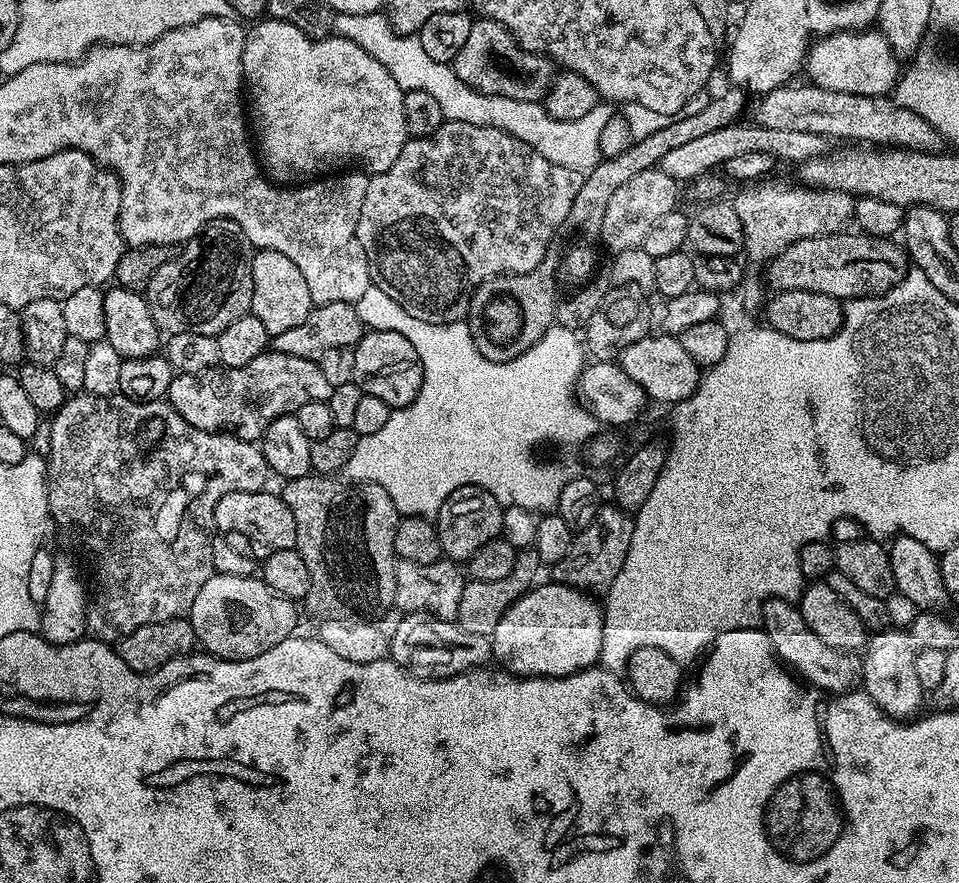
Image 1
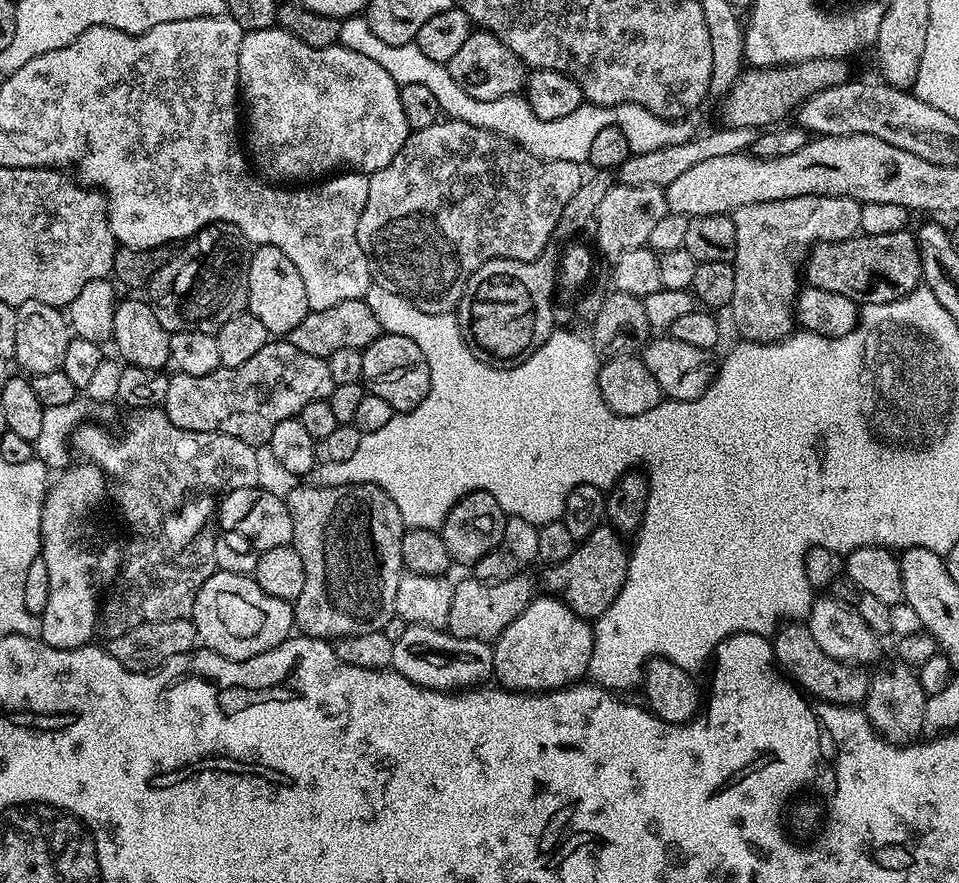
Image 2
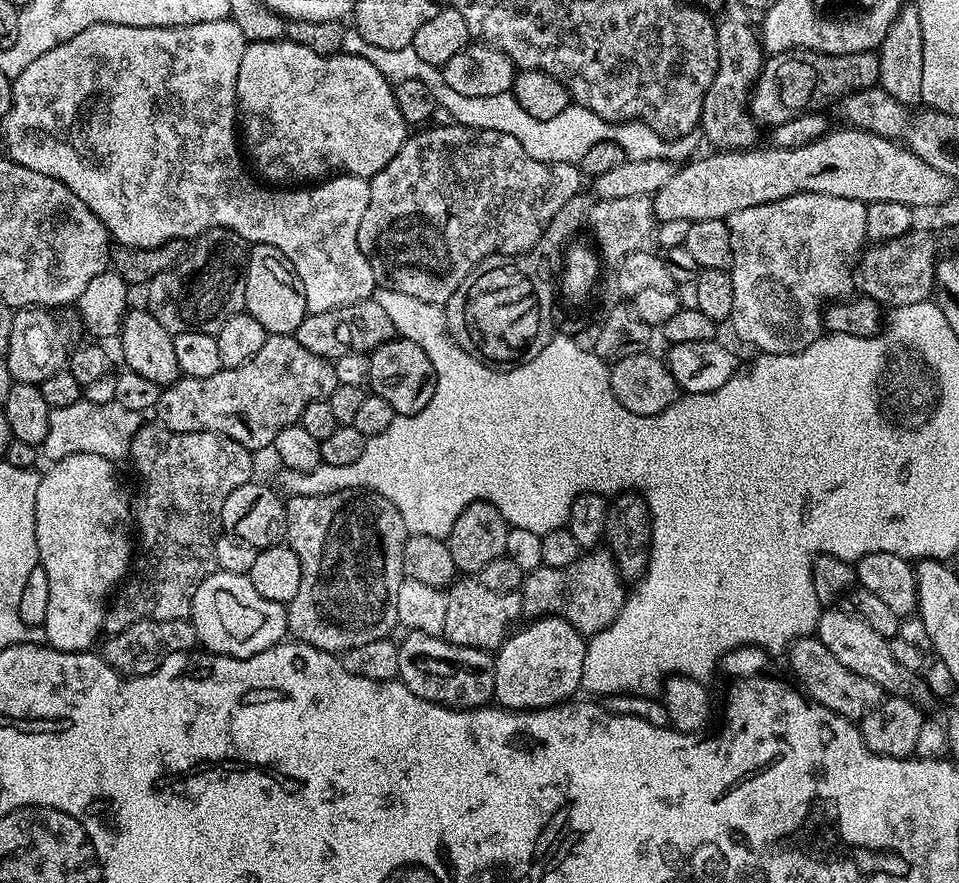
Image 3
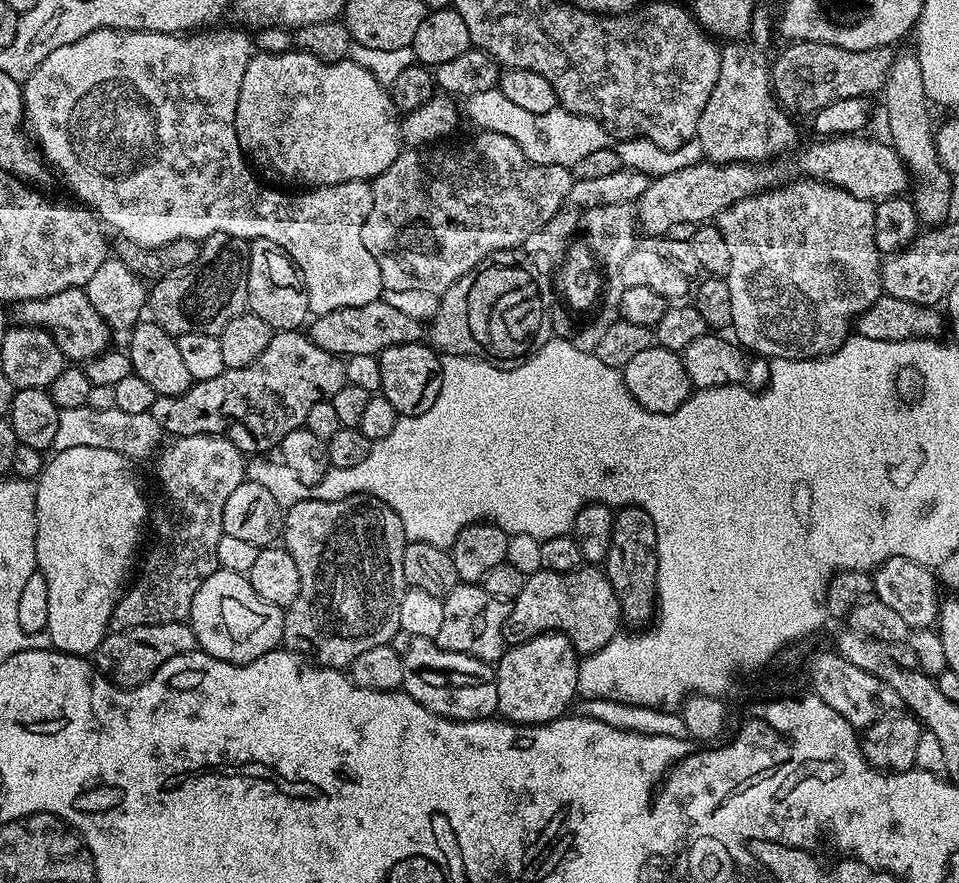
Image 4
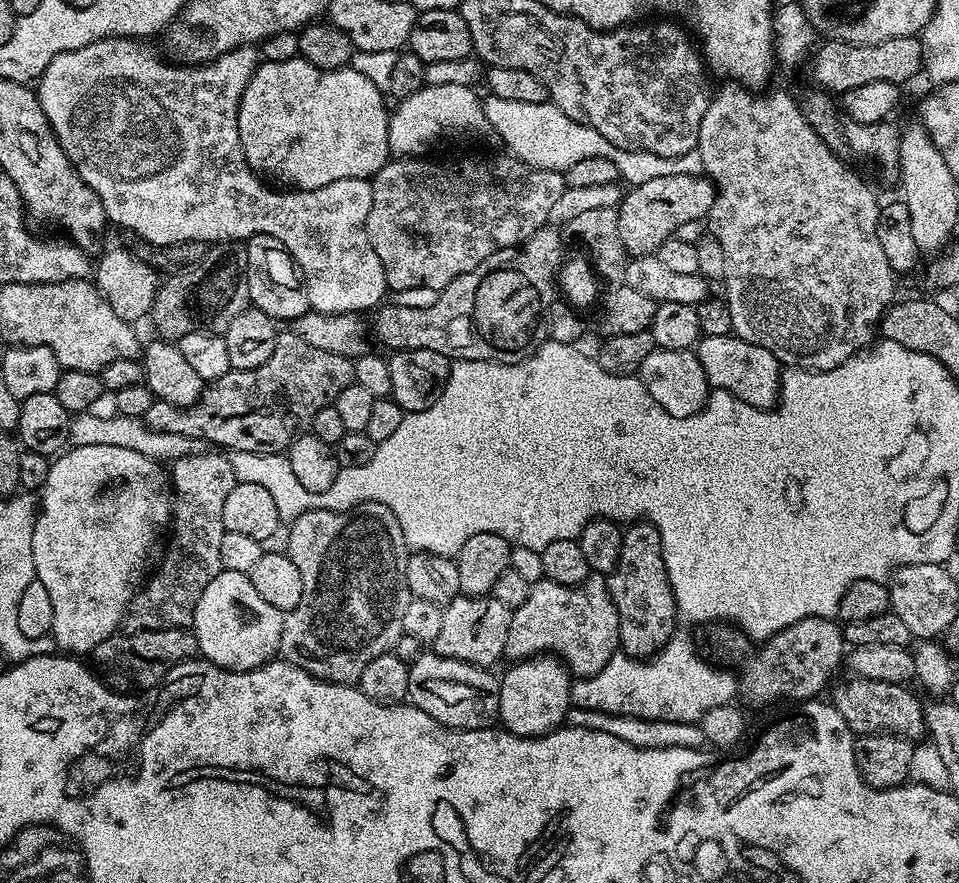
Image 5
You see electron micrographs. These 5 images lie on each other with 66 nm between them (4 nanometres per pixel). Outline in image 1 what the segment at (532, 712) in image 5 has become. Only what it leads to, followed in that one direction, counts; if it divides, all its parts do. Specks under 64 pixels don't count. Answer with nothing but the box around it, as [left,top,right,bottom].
[492,583,602,676]

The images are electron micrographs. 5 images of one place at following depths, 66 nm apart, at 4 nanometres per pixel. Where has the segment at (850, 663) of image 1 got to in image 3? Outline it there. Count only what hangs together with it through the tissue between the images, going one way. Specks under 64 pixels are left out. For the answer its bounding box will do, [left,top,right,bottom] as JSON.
[787,635,882,722]

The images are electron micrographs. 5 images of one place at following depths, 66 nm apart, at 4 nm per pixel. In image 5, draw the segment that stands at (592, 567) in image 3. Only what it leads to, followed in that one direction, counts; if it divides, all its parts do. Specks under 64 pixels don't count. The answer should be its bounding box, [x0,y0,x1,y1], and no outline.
[504,574,620,678]

